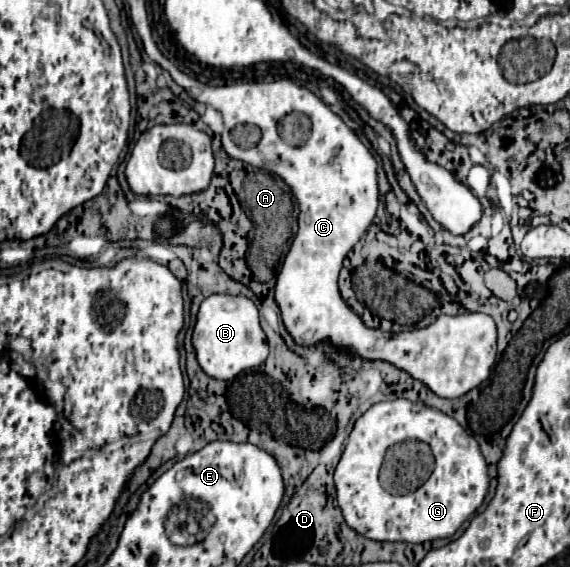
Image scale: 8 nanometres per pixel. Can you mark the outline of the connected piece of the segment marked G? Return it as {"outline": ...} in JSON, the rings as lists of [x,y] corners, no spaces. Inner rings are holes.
{"outline":[[[391,400],[377,402],[355,422],[335,468],[335,488],[343,518],[357,534],[377,542],[421,544],[453,536],[473,516],[489,490],[489,474],[477,440],[455,418],[423,402]],[[401,440],[427,442],[435,456],[435,468],[421,488],[407,496],[393,496],[381,490],[377,470],[385,450]]]}

